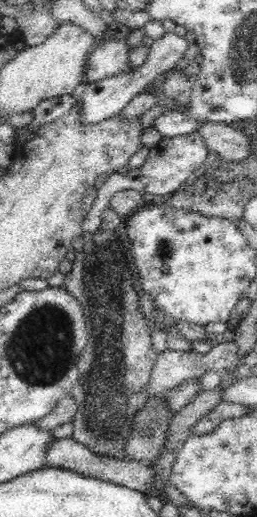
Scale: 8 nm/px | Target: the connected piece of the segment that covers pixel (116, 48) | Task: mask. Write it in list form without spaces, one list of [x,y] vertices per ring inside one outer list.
[[[125,29],[113,31],[90,51],[85,65],[86,83],[116,76],[126,70],[129,55],[126,33]]]

